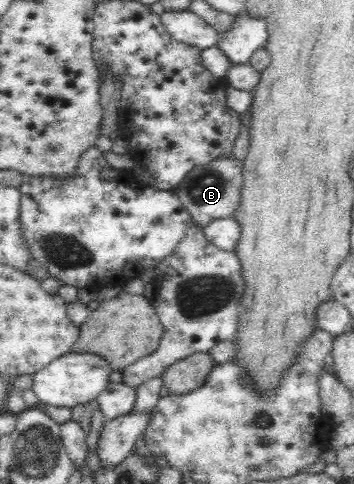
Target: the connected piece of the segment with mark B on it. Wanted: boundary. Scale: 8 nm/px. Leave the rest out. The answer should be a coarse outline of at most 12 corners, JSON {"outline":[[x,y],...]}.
{"outline":[[232,153],[192,167],[174,194],[203,228],[241,202]]}

